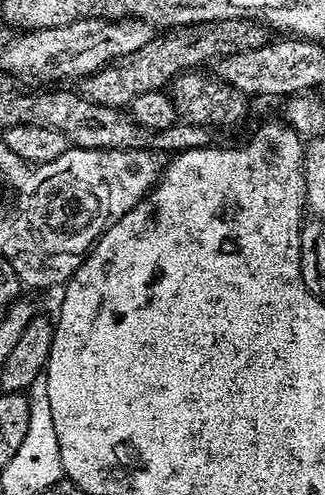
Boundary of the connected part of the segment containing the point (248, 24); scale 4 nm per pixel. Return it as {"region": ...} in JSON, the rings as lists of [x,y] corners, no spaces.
{"region":[[[229,18],[215,22],[197,22],[191,26],[166,28],[161,31],[160,36],[148,40],[144,48],[136,48],[136,52],[118,58],[104,68],[100,68],[98,73],[89,74],[81,79],[80,93],[100,105],[126,108],[134,103],[136,96],[144,92],[161,90],[179,74],[201,67],[198,65],[205,58],[217,60],[226,54],[235,54],[238,50],[260,48],[271,41],[271,38],[271,31],[262,23],[255,22],[253,18]]]}

